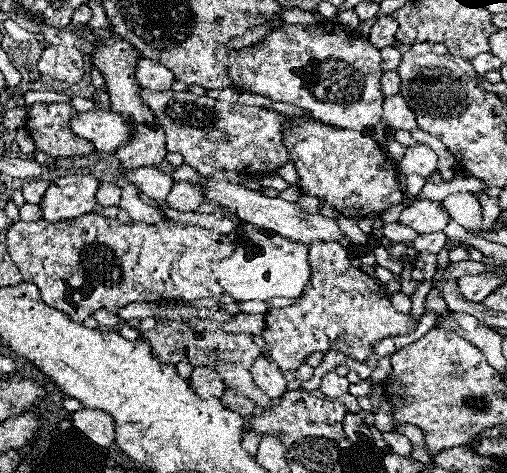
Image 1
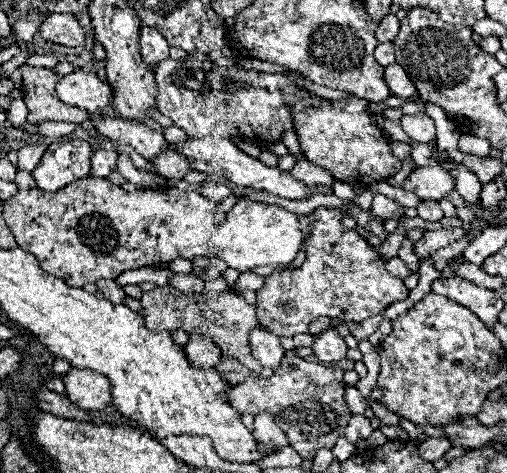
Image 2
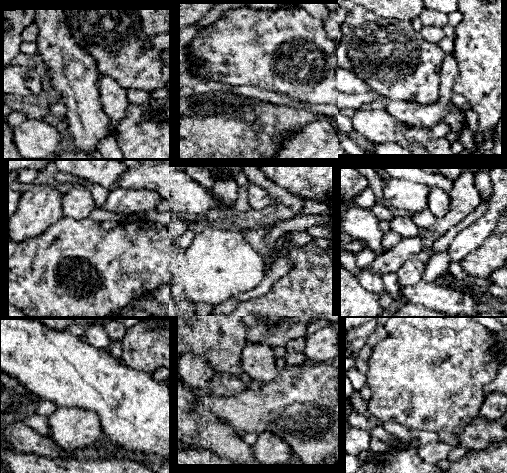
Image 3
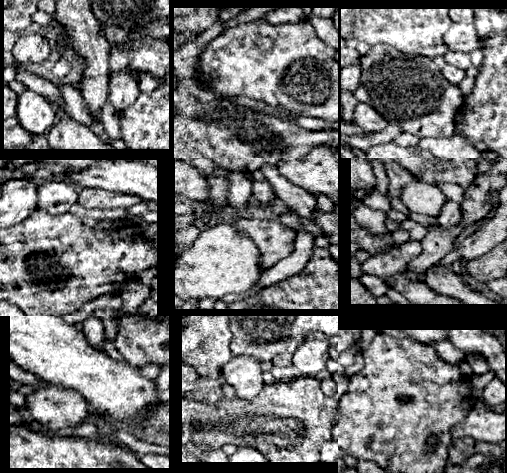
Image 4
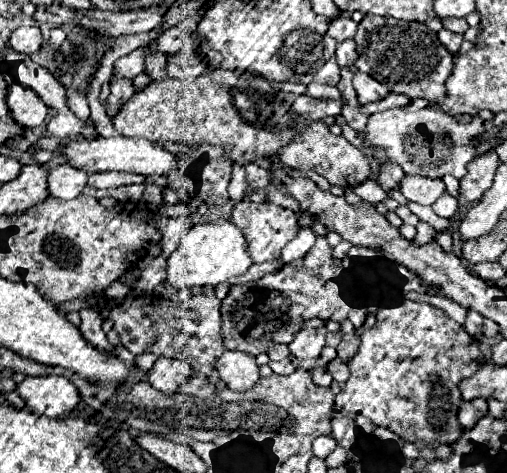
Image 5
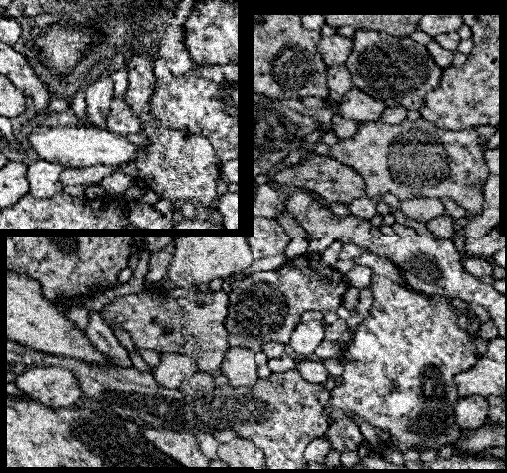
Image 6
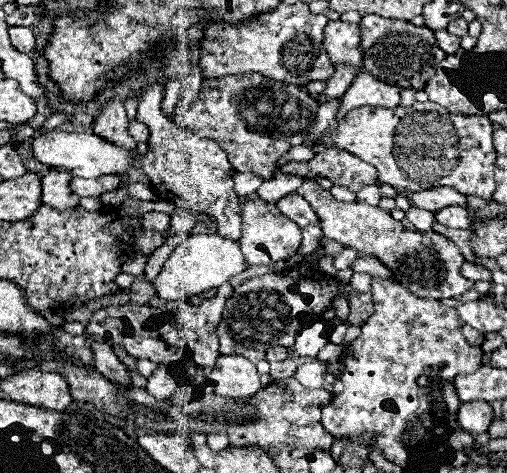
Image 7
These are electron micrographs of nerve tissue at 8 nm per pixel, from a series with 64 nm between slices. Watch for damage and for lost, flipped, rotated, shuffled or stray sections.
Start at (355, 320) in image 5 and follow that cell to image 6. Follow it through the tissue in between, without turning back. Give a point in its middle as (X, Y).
(350, 301)

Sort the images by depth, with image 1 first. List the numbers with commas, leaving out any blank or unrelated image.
1, 2, 3, 4, 5, 6, 7

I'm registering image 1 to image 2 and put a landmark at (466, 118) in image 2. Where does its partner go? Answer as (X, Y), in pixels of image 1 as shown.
(467, 154)

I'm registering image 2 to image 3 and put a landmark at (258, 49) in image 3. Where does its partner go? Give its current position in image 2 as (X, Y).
(298, 30)

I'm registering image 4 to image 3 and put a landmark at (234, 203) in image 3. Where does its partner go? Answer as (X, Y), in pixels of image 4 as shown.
(245, 196)

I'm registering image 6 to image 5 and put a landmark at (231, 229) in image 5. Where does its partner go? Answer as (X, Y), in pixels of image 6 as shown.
(215, 221)

